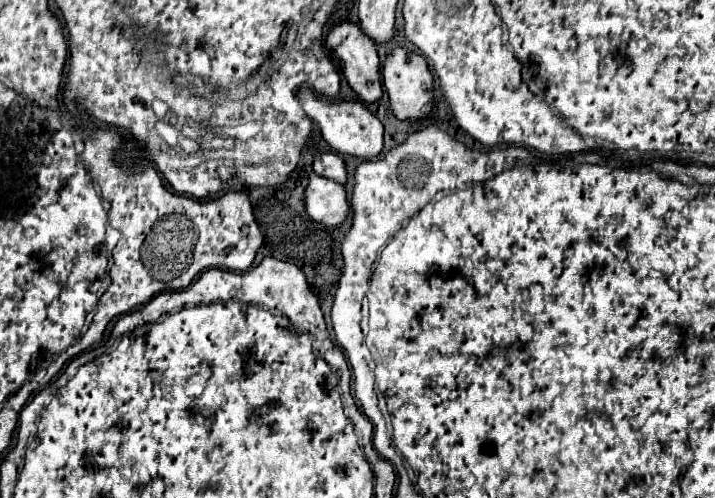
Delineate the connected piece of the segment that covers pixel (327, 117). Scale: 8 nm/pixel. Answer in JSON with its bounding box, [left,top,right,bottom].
[298,87,384,157]

